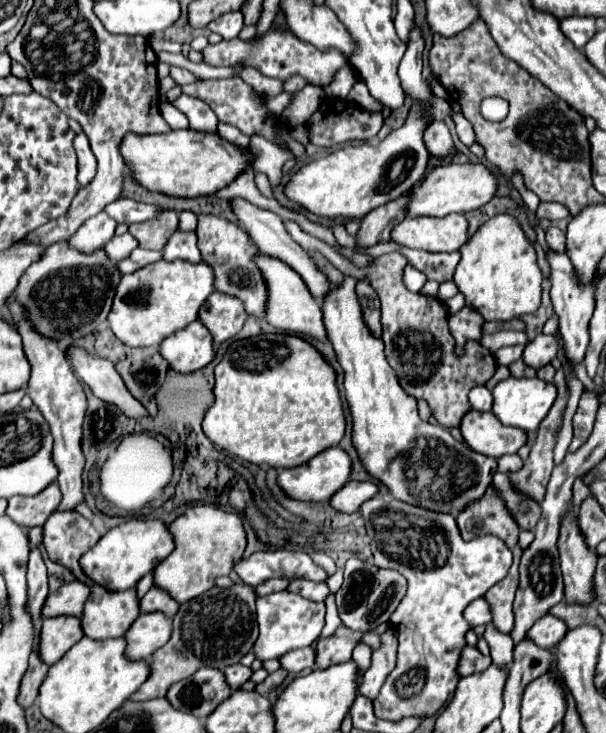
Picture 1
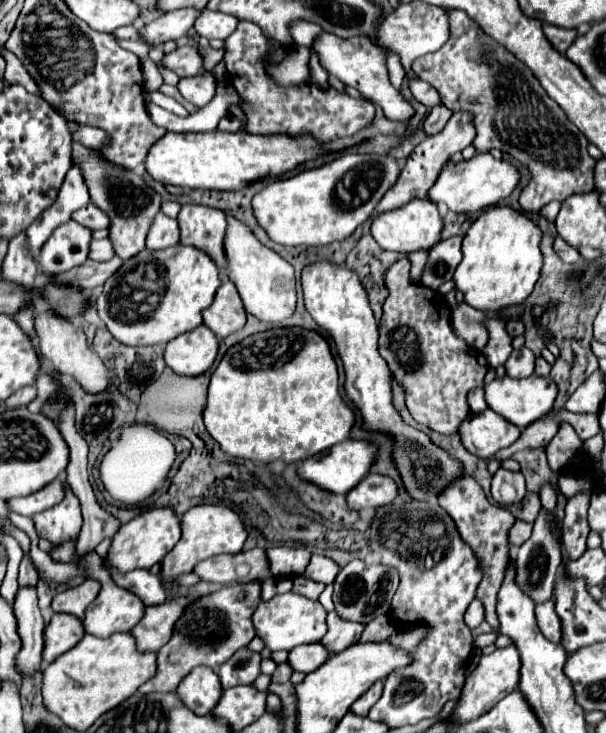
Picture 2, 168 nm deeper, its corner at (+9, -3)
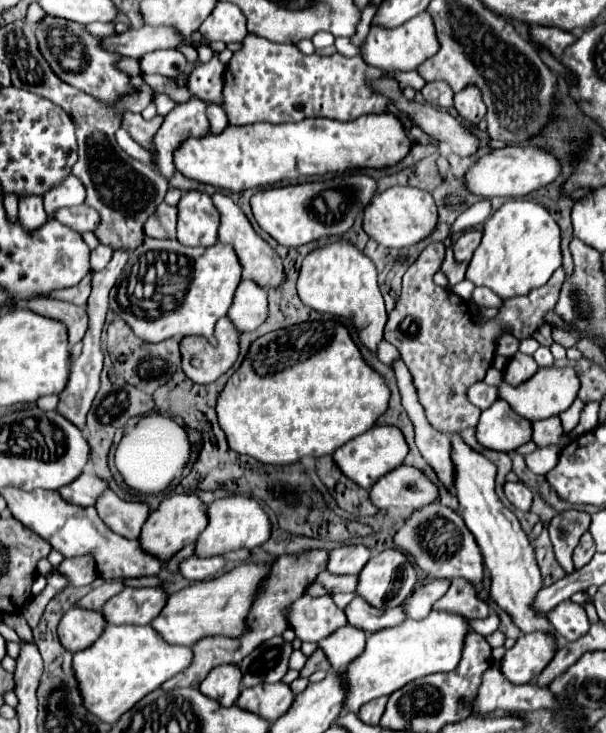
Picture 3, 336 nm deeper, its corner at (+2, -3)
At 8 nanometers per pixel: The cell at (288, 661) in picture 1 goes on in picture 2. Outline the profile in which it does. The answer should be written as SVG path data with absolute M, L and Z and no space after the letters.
M309 643L309 645L299 645L295 649L289 651L289 663L295 671L301 673L311 673L317 667L321 667L327 659L331 657L331 653L327 651L327 647L323 643Z

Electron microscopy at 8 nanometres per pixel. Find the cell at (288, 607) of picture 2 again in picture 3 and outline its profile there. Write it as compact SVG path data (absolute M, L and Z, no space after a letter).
M302 595L290 607L286 607L286 621L290 629L296 633L296 637L304 641L322 641L330 633L334 633L338 627L344 627L346 615L342 609L338 609L332 601L332 597L310 597Z

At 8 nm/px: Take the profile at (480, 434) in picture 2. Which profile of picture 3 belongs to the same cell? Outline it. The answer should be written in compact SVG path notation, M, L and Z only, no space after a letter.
M496 399L492 407L482 411L476 425L476 439L484 449L510 453L532 437L530 421L522 419L502 399Z

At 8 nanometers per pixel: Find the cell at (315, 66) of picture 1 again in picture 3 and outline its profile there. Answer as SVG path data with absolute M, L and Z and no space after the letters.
M178 49L152 51L140 59L142 73L160 73L166 77L178 77L186 71L186 67L188 67L188 59Z

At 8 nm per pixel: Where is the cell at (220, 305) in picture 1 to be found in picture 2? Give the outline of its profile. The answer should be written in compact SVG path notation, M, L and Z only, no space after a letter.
M225 281L215 295L215 303L207 307L207 311L203 311L203 323L219 339L225 339L227 335L243 329L245 321L247 313L237 293L237 287L231 281Z

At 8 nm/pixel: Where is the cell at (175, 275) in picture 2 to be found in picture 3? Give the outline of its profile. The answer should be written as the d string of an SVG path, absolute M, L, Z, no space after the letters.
M150 239L130 253L122 275L110 291L110 309L146 343L160 343L174 335L210 337L214 323L226 315L240 283L242 267L230 245L186 247L170 239Z

